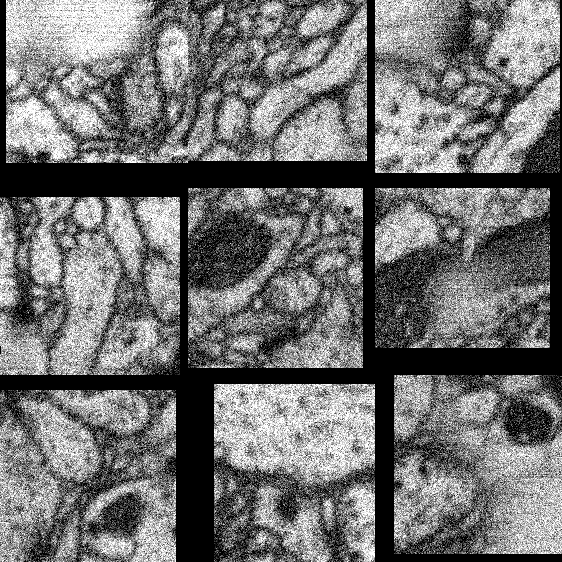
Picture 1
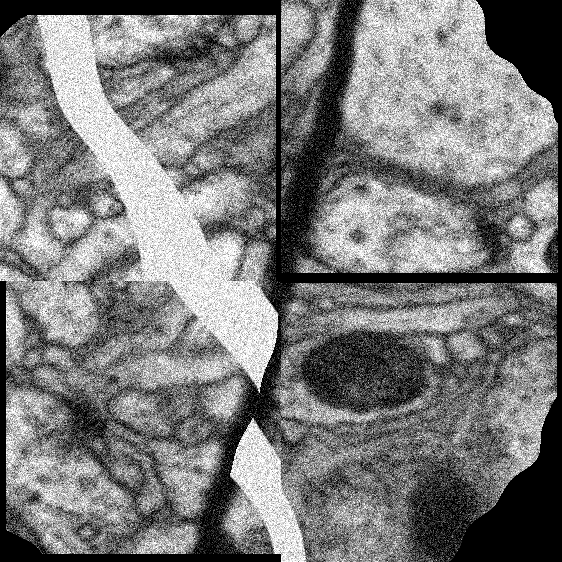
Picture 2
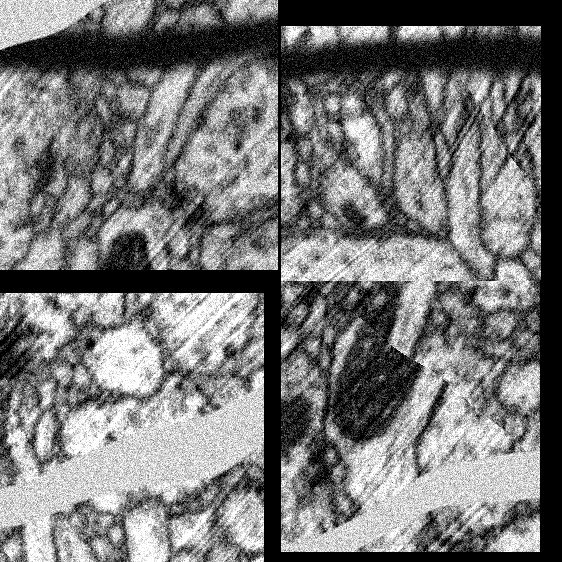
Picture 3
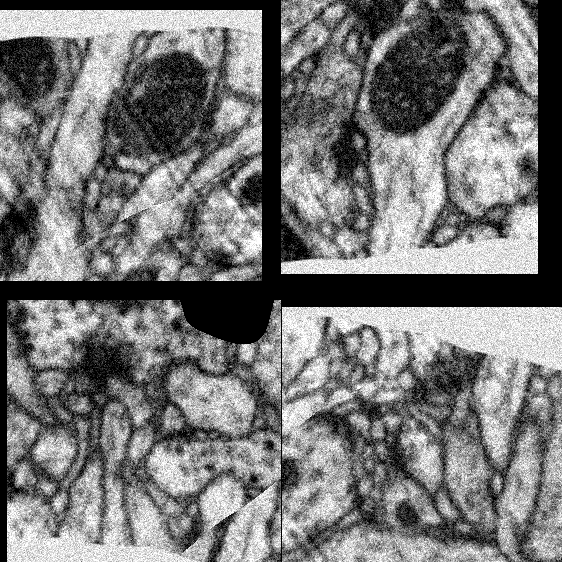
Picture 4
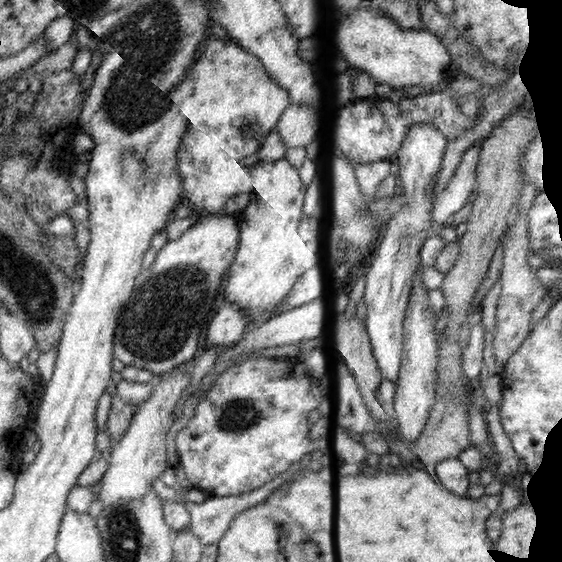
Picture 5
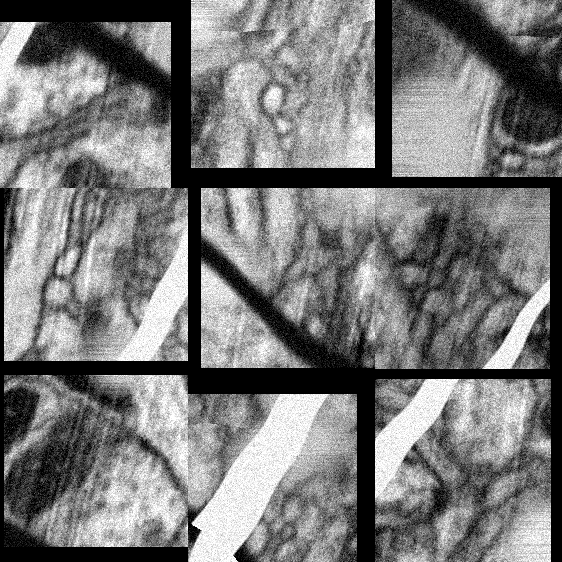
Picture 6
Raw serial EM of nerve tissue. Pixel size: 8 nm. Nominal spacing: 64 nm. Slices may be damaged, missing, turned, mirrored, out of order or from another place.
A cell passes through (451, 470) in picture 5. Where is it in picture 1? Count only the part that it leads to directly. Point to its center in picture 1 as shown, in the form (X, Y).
(87, 213)

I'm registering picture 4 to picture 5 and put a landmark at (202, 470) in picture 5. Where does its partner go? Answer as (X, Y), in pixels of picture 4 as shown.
(220, 241)

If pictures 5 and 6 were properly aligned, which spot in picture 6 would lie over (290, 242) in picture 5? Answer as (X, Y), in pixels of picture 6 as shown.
(193, 473)

